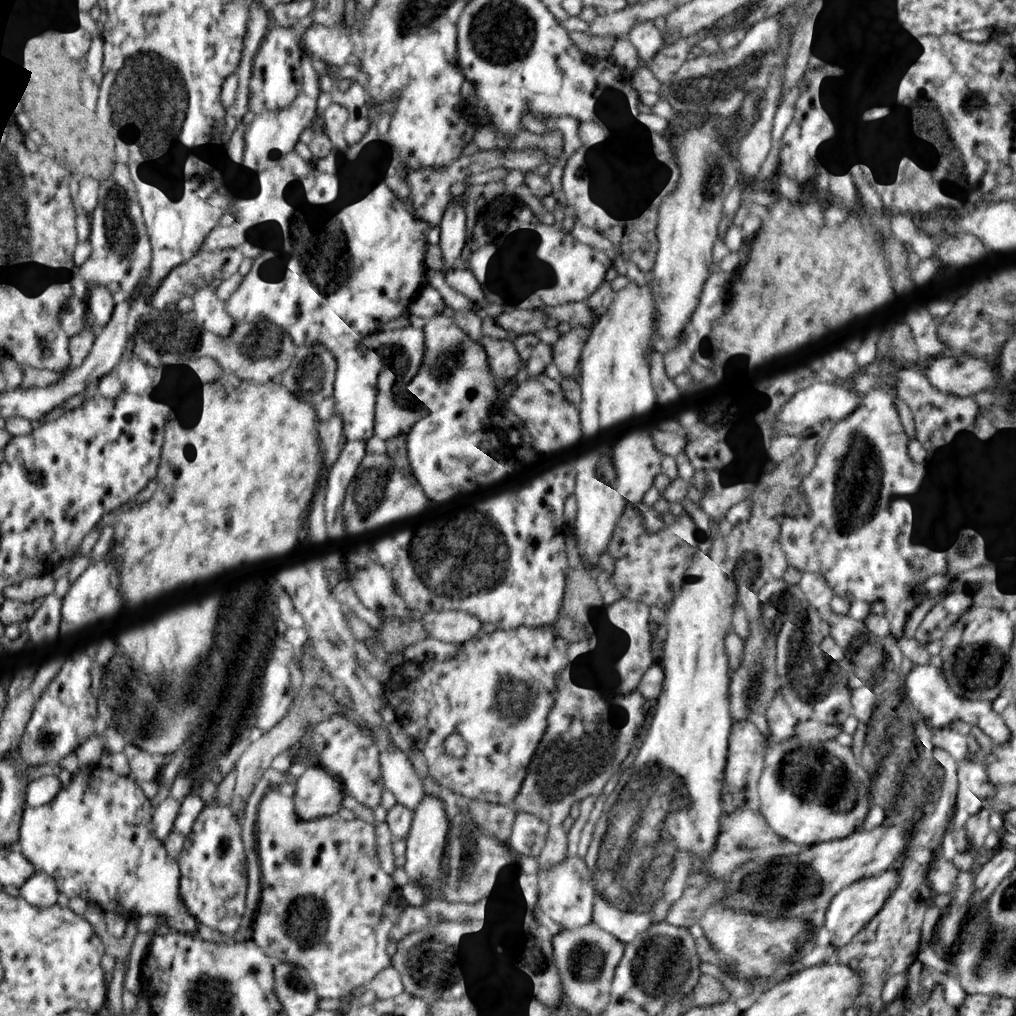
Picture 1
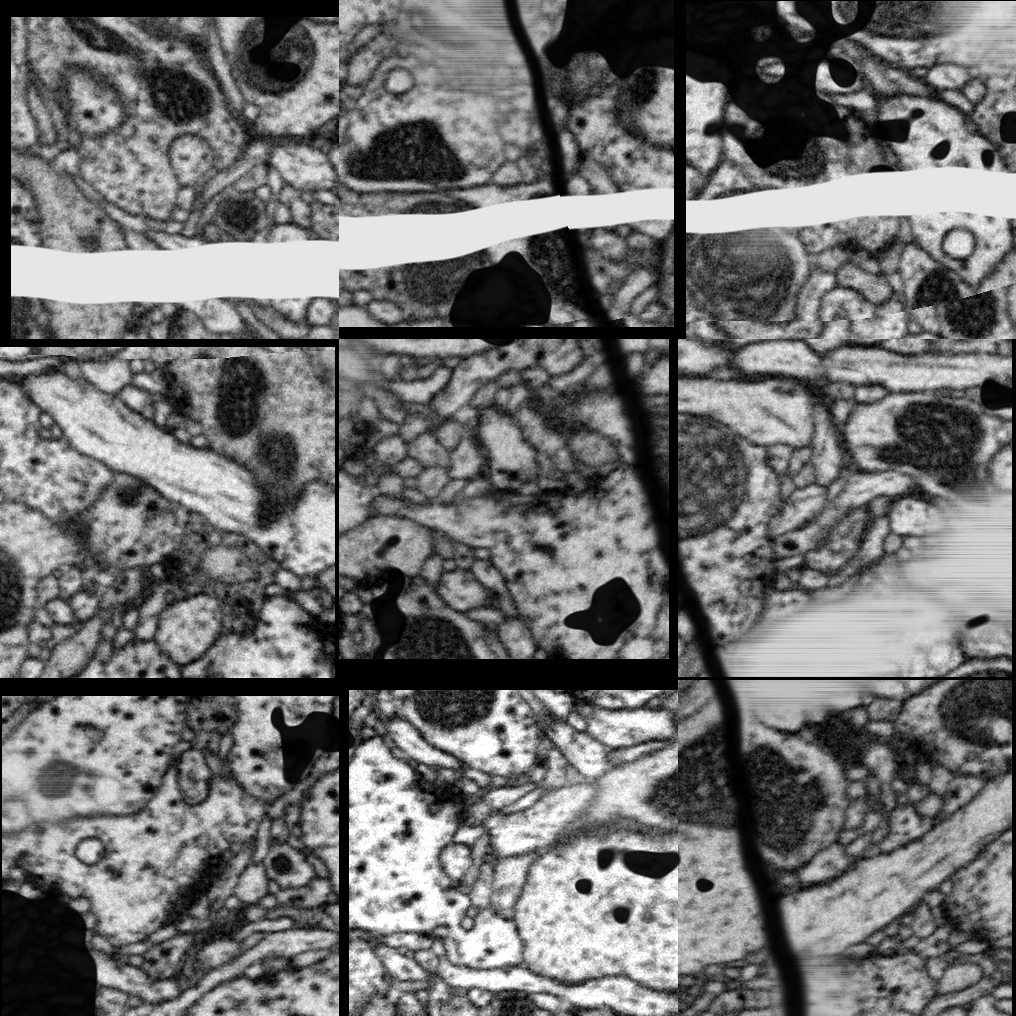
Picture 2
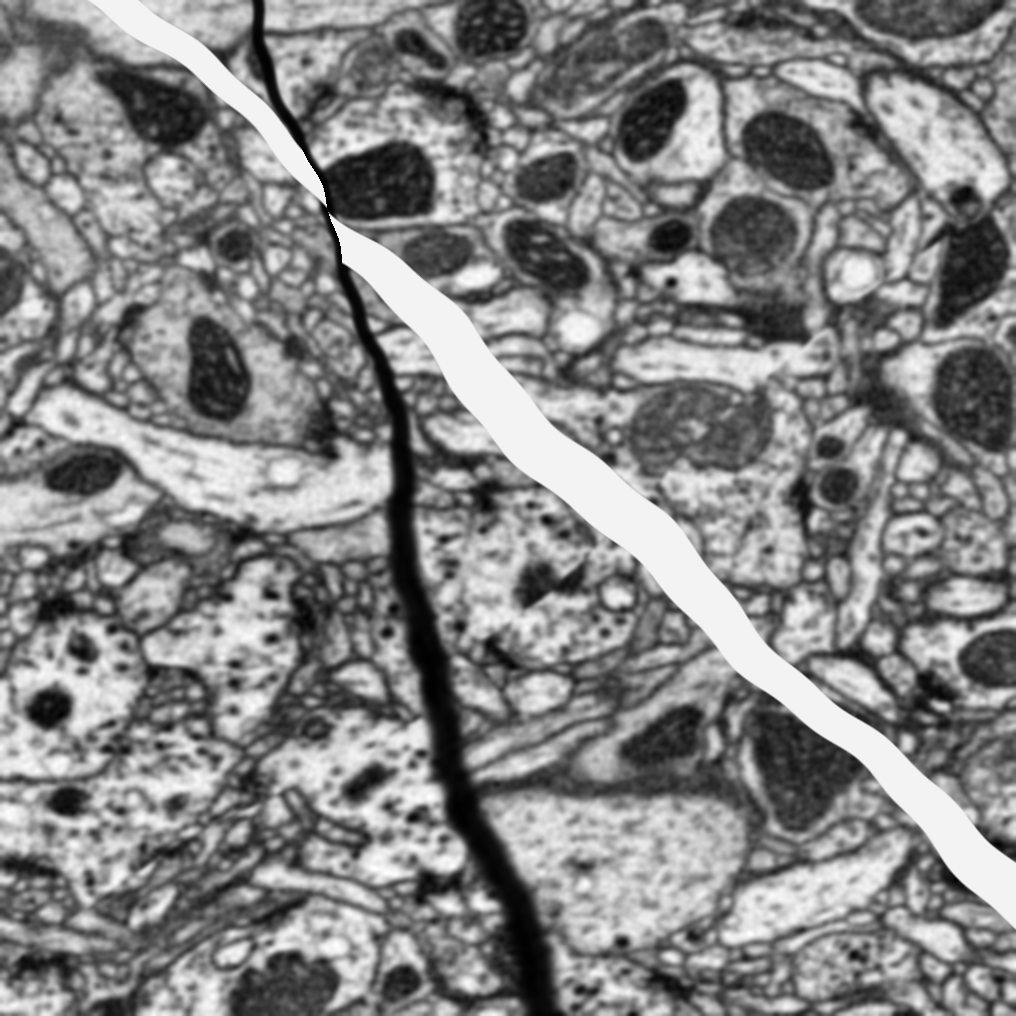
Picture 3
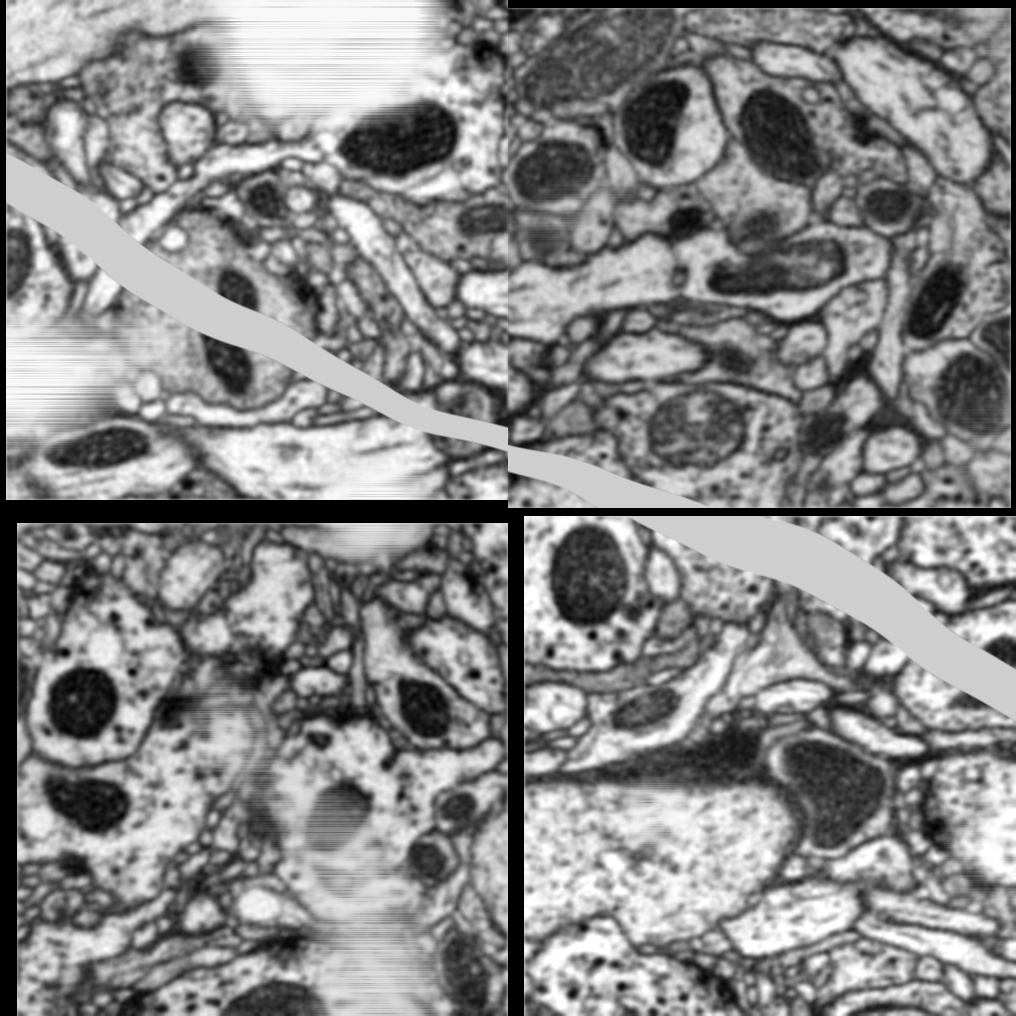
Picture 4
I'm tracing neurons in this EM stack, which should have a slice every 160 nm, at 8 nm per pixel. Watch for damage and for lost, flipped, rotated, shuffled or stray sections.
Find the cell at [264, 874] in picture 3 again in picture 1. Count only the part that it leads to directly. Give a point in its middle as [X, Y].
[268, 138]

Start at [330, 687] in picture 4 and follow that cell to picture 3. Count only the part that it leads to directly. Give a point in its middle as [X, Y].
[360, 680]

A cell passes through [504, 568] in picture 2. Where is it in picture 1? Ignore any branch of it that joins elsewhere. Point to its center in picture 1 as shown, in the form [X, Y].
[480, 531]

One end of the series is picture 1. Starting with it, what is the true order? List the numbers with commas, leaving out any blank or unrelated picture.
1, 4, 3, 2

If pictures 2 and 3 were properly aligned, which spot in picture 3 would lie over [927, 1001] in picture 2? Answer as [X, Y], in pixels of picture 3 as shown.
[927, 973]

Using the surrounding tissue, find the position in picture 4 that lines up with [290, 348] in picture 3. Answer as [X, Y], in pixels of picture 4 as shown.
[313, 305]

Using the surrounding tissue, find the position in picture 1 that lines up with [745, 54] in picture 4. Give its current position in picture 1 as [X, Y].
[850, 896]

